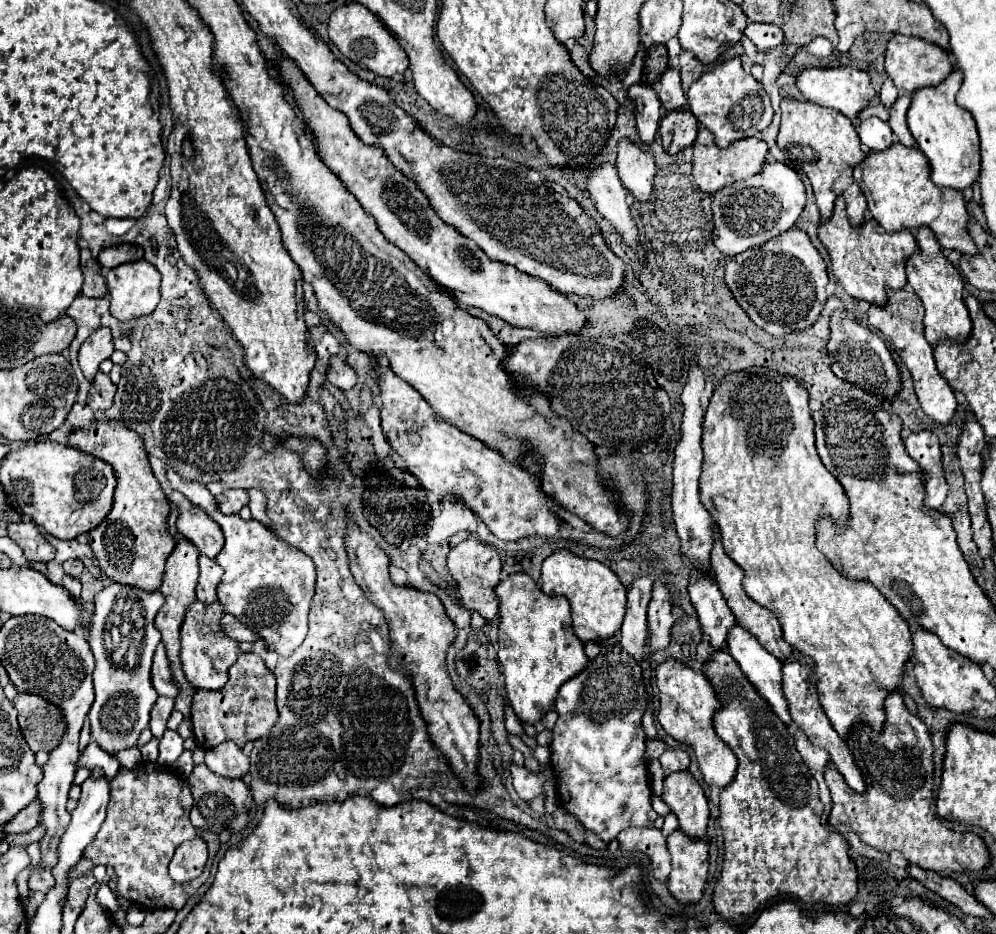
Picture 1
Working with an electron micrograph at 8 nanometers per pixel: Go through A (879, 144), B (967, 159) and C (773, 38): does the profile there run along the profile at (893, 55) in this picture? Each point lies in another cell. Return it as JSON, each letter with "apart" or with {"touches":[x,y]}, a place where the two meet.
{"A":"apart","B":{"touches":[933,84]},"C":"apart"}

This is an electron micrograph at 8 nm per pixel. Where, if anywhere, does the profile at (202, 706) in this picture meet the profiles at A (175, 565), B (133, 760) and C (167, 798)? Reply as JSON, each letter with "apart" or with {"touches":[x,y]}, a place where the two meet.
{"A":{"touches":[191,702]},"B":"apart","C":"apart"}

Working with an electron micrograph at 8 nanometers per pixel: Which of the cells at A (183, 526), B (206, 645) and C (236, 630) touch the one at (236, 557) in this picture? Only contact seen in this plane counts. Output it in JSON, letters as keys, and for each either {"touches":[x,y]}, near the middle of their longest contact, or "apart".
{"A":{"touches":[209,517]},"B":{"touches":[221,606]},"C":{"touches":[243,623]}}

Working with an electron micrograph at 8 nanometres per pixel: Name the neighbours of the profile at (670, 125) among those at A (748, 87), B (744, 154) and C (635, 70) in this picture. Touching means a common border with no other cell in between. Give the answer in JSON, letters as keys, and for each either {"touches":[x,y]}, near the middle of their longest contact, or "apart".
{"A":{"touches":[694,116]},"B":{"touches":[695,136]},"C":"apart"}

